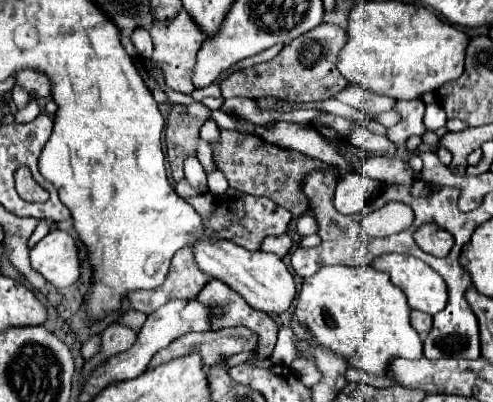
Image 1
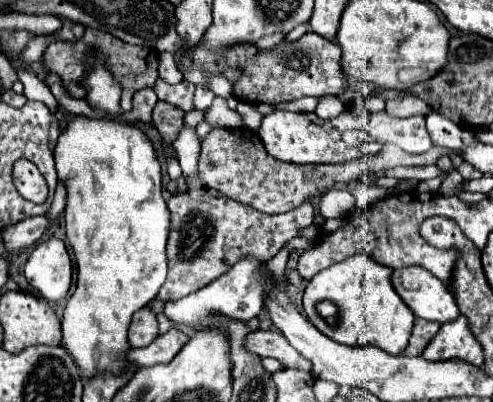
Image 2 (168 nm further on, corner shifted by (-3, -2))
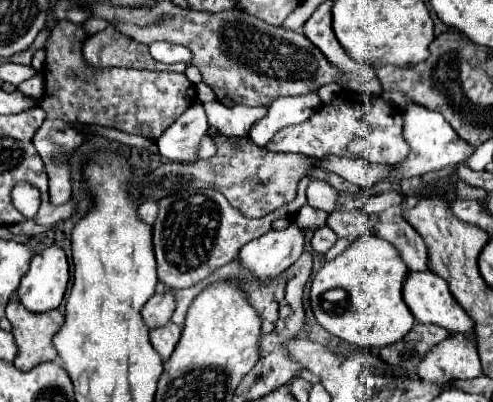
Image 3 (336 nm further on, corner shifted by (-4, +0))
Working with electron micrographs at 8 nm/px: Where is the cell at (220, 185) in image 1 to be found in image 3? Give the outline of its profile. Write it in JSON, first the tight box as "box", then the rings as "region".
{"box":[205,102,269,136],"region":[[[207,102],[205,106],[207,106],[209,127],[226,136],[247,136],[251,124],[269,112],[267,106],[259,106],[259,108],[233,106],[233,108],[227,108],[221,102]]]}

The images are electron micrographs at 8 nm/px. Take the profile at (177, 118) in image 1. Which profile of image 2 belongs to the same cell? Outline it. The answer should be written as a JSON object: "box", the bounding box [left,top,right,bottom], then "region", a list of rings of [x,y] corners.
{"box":[152,102,184,144],"region":[[[158,102],[154,106],[154,112],[152,112],[152,120],[160,132],[160,138],[166,142],[166,144],[172,144],[172,140],[178,136],[180,128],[182,128],[182,122],[184,122],[184,110],[168,104],[168,102]]]}

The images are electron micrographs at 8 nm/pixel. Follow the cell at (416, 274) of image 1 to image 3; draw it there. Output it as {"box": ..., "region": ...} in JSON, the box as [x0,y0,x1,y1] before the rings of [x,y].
{"box":[403,270,473,334],"region":[[[431,270],[409,272],[405,282],[403,282],[403,298],[405,298],[405,304],[409,306],[409,310],[413,312],[415,322],[437,324],[437,326],[443,326],[449,332],[461,332],[461,334],[473,330],[471,318],[465,314],[465,310],[451,296],[451,292],[447,288],[447,282],[443,278],[439,278],[437,274],[433,274]]]}

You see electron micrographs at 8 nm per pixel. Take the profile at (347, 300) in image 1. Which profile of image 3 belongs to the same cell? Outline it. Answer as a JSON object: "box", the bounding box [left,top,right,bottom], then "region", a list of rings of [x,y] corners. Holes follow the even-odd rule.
{"box":[311,236,415,348],"region":[[[363,236],[315,274],[311,282],[313,314],[325,330],[349,344],[361,348],[383,348],[395,344],[415,324],[415,318],[405,306],[401,294],[407,272],[407,266],[387,240]],[[337,288],[345,292],[345,298],[341,302],[327,302],[325,292]],[[335,308],[341,308],[343,312],[335,314]]]}

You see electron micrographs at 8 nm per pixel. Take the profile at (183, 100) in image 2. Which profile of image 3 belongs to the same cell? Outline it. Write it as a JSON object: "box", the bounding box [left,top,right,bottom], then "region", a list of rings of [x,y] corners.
{"box":[33,22,197,206],"region":[[[59,22],[51,36],[45,42],[45,94],[39,100],[39,106],[47,112],[47,118],[39,132],[33,136],[33,144],[45,162],[45,170],[49,174],[49,196],[51,204],[59,206],[71,198],[71,180],[69,166],[55,166],[51,162],[51,154],[55,146],[65,150],[65,156],[71,154],[83,142],[83,134],[77,132],[71,124],[99,124],[123,130],[127,134],[141,134],[145,138],[157,140],[179,114],[191,102],[195,102],[197,92],[195,84],[187,80],[185,74],[169,74],[169,72],[149,72],[149,70],[133,70],[133,68],[111,68],[111,70],[91,70],[81,56],[81,44],[85,40],[85,32],[79,24]]]}

